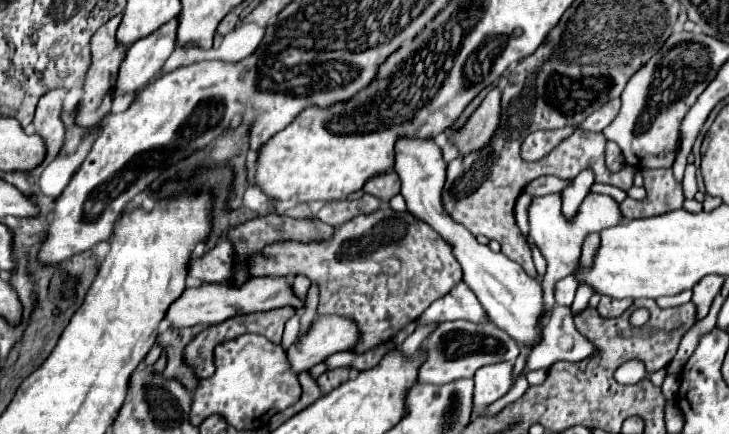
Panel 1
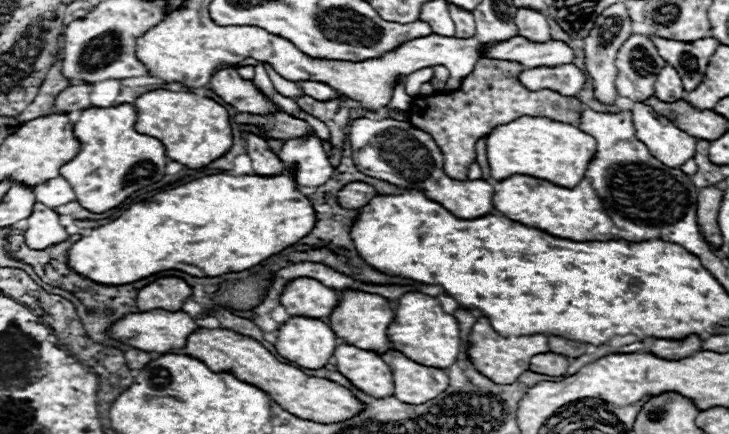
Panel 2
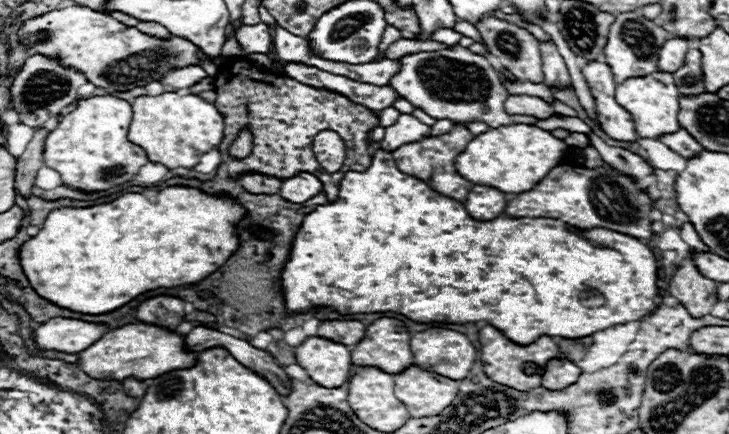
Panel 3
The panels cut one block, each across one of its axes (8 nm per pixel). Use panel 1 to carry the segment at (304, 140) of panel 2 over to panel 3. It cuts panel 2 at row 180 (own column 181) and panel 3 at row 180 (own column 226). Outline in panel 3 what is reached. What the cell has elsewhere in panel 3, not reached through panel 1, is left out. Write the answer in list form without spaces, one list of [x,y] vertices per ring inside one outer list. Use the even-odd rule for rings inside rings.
[[[300,172],[292,178],[286,178],[280,188],[280,196],[288,202],[306,202],[322,192],[322,182],[308,172]]]

